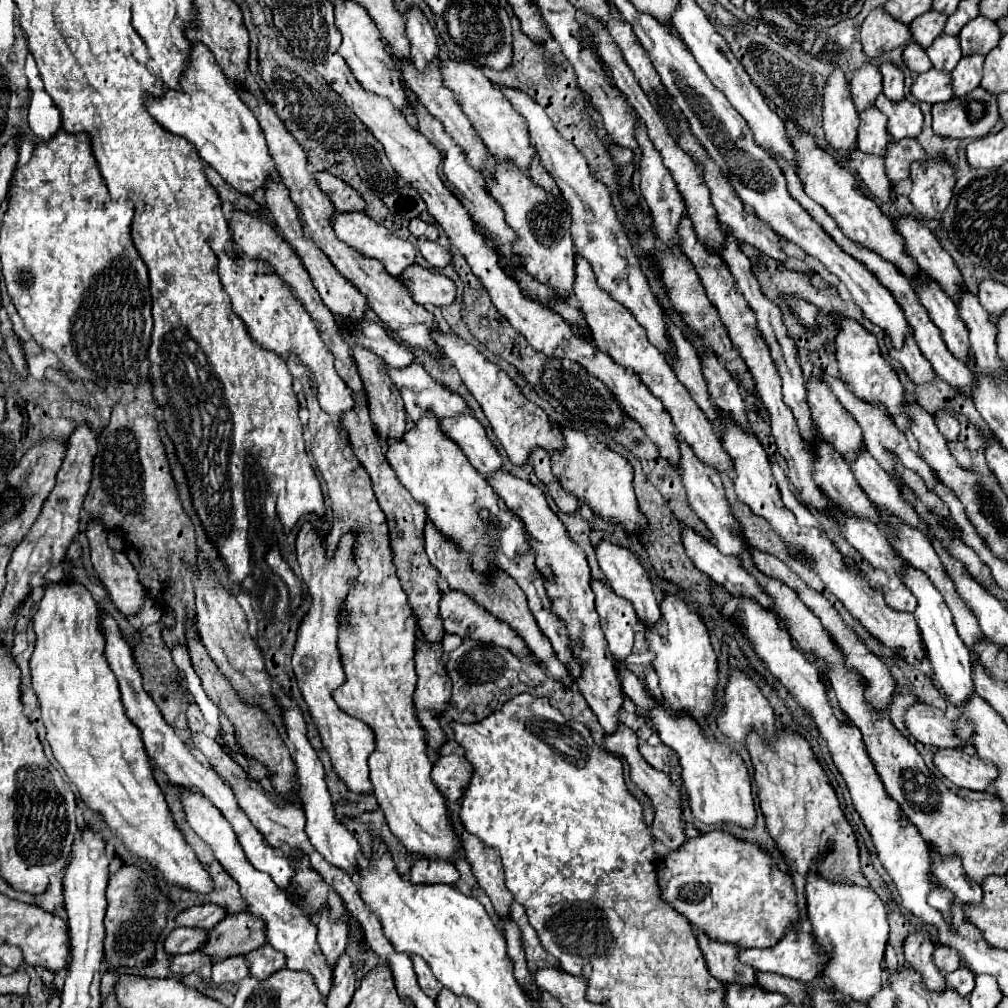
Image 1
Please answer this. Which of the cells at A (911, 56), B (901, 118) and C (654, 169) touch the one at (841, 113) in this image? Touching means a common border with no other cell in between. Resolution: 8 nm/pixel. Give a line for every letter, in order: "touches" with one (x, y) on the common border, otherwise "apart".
A: apart
B: apart
C: apart

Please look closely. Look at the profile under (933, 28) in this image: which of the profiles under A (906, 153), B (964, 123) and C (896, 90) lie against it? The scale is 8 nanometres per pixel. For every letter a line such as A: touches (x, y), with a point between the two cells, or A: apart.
A: apart
B: apart
C: apart

